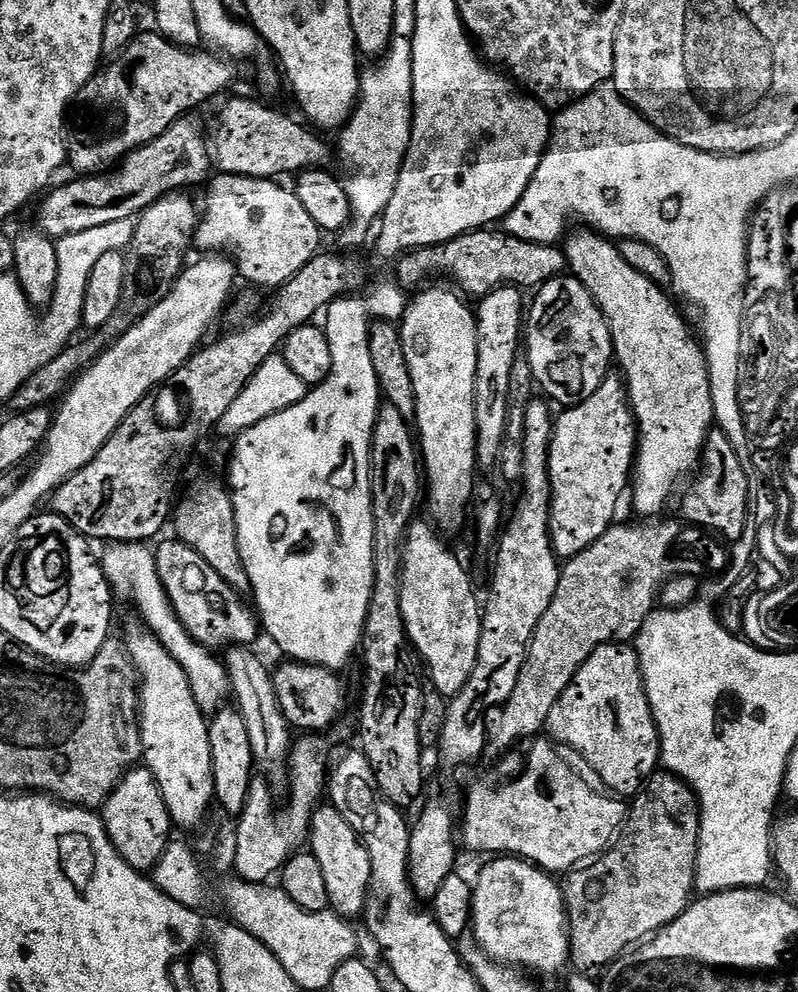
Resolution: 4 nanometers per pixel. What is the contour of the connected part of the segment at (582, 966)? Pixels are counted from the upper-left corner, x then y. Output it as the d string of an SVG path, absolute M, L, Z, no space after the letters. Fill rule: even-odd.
M656 774L648 781L646 787L637 792L631 801L628 810L628 819L622 829L622 835L601 855L591 862L567 873L563 877L562 887L564 890L564 904L568 907L568 952L571 967L580 974L596 974L601 970L607 970L616 963L621 956L625 955L633 946L647 941L649 938L662 931L670 922L674 922L688 909L688 905L694 899L696 886L696 859L698 858L698 842L700 841L700 803L696 797L696 791L684 780L671 774Z

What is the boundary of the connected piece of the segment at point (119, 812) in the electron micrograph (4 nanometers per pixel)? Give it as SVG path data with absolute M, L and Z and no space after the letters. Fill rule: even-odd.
M137 766L128 771L118 782L118 786L110 794L110 798L102 809L104 829L110 842L118 850L118 854L136 872L151 873L156 863L162 858L169 840L174 836L174 825L166 810L166 802L162 798L162 790L158 790L158 782L147 766Z

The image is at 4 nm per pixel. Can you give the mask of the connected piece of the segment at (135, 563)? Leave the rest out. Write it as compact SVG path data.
M113 543L109 548L112 549L102 556L102 567L104 577L112 585L113 593L117 597L125 596L126 599L132 600L133 606L140 611L140 616L144 619L143 627L158 637L160 645L171 654L174 662L182 666L199 708L206 714L218 712L231 695L228 672L217 657L216 660L212 657L215 655L209 649L188 637L188 631L184 629L182 622L174 614L170 598L162 586L162 578L158 578L155 551L147 543Z

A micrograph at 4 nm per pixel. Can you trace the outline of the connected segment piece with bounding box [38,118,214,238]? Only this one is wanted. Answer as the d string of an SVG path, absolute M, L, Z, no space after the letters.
M192 118L177 120L157 140L129 152L119 167L107 174L88 174L83 178L72 178L76 180L69 184L57 183L39 201L39 231L53 238L82 234L82 230L94 230L94 226L107 226L109 222L118 222L122 218L139 217L163 196L192 190L195 184L203 185L209 179L208 171L213 171L214 156L210 151L209 137L204 137L203 130L188 119Z

